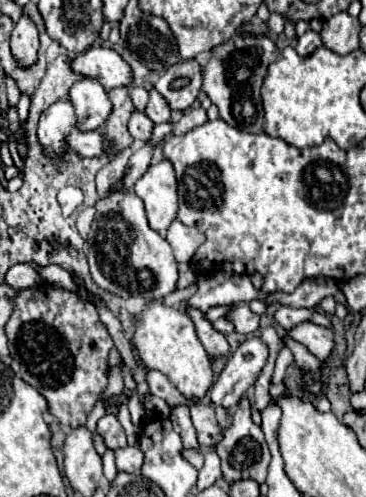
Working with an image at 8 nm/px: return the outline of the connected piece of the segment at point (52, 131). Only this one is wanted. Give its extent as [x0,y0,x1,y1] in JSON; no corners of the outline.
[37,101,77,157]

